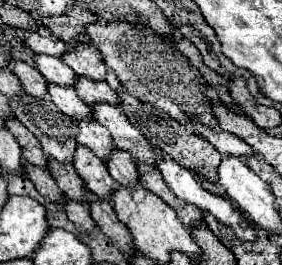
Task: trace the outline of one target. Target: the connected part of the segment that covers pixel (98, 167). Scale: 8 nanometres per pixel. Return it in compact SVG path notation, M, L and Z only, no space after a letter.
M78 145L74 151L74 167L92 193L102 195L102 199L110 199L110 191L114 189L116 181L110 177L100 157L96 157L88 147Z

